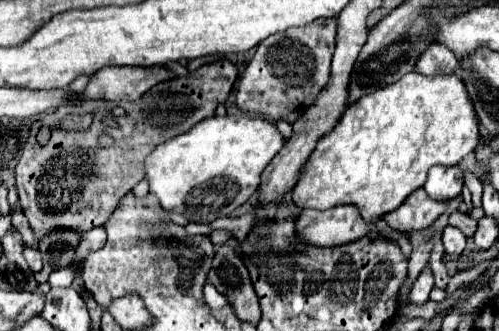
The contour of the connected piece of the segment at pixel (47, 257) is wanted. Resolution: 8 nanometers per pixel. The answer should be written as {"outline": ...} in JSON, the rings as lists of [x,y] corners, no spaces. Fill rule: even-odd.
{"outline":[[[53,231],[45,239],[39,241],[39,251],[43,253],[43,271],[35,273],[37,283],[45,283],[51,275],[51,271],[59,267],[67,267],[75,257],[75,247],[79,243],[81,235],[75,231]]]}

